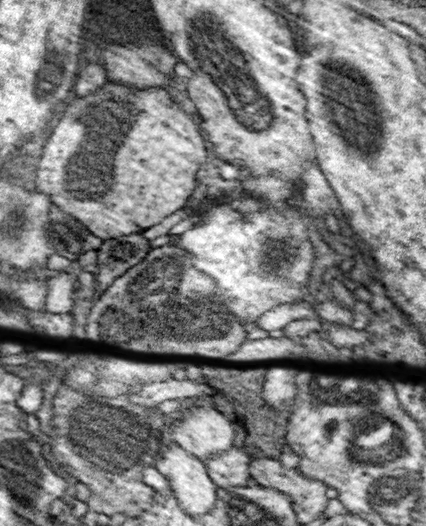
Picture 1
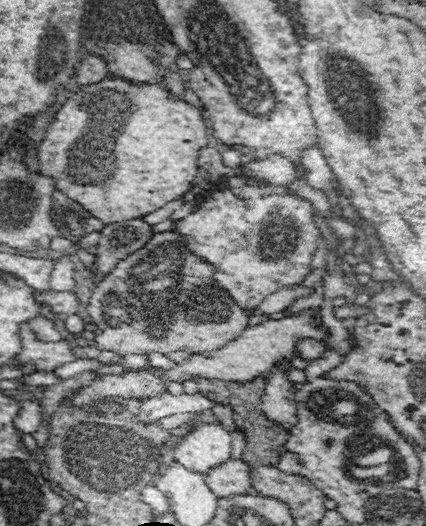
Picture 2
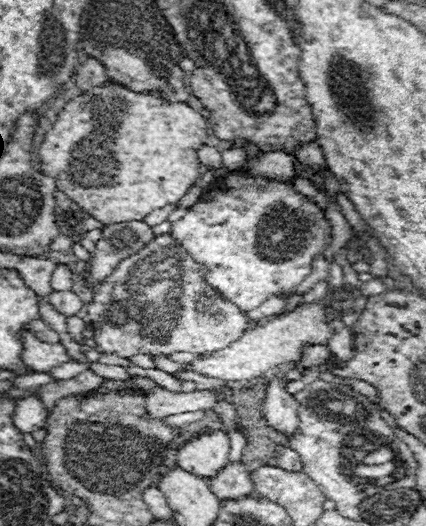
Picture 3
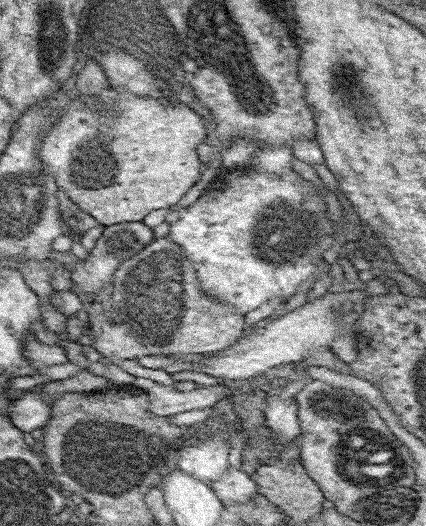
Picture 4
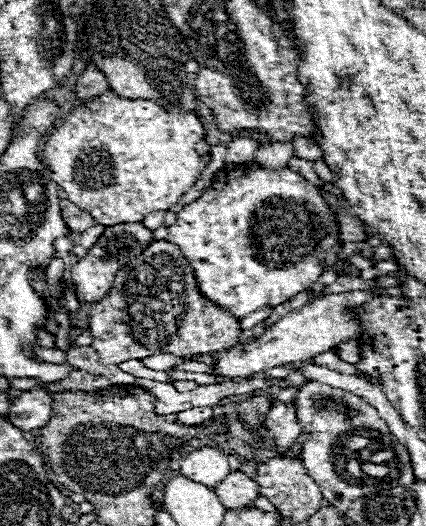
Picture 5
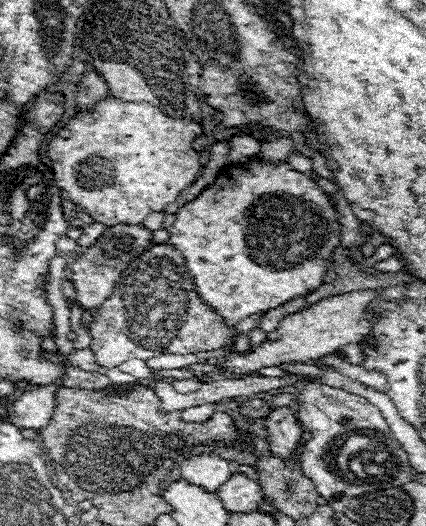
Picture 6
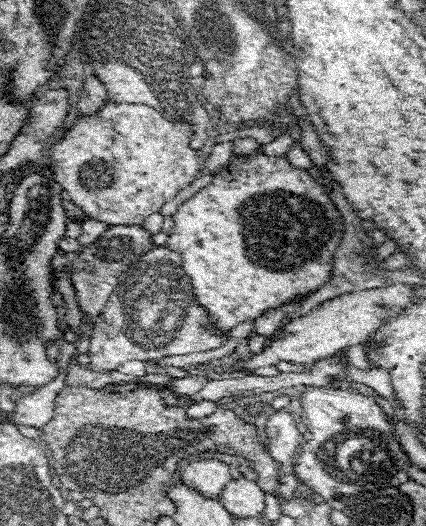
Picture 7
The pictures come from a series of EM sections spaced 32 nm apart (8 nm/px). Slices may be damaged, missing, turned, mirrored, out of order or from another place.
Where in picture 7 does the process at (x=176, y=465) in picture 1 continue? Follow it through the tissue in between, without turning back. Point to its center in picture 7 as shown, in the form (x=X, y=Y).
(x=204, y=524)

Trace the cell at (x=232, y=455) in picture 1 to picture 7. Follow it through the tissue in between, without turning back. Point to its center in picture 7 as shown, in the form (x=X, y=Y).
(x=245, y=499)

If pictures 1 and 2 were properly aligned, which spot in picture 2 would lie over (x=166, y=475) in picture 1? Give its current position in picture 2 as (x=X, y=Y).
(x=164, y=491)

